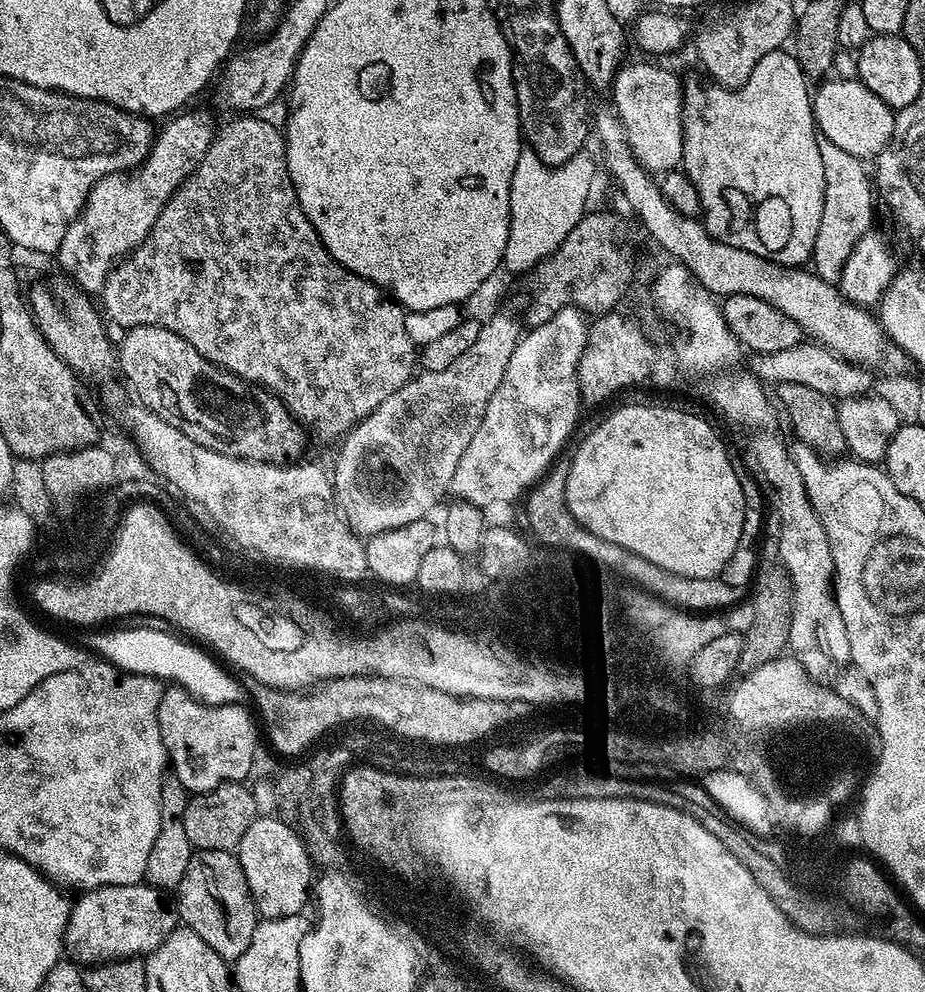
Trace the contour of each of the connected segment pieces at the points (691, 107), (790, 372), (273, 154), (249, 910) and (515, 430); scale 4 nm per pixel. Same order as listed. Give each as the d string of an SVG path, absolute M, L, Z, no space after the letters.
M775 48L754 70L741 88L724 88L720 84L705 78L703 75L692 76L683 81L684 105L682 106L682 126L684 127L684 145L682 146L682 170L694 182L698 189L702 223L716 240L726 242L726 246L738 246L738 250L750 250L750 254L758 254L766 260L782 264L786 268L799 268L807 265L812 259L818 226L822 221L823 210L823 168L822 153L819 149L821 137L818 135L816 118L813 112L813 93L808 90L810 80L805 76L802 66L791 51Z
M808 340L801 341L787 350L753 353L748 370L759 378L760 382L770 386L782 382L797 382L813 387L819 393L826 394L833 400L846 397L867 395L873 388L873 373L859 364L850 363L829 351L824 345Z
M240 114L229 124L215 129L213 142L202 162L184 180L180 188L173 194L172 199L162 210L154 222L149 236L121 260L105 280L102 291L102 312L109 321L121 324L121 329L127 330L134 326L162 326L166 330L176 332L202 358L214 362L219 368L225 368L238 378L257 385L283 400L288 405L289 412L307 426L320 440L336 440L347 436L355 424L366 419L390 394L394 394L408 380L411 380L418 368L418 346L406 332L405 309L401 308L389 293L371 284L366 278L354 274L341 266L326 250L322 238L318 238L318 230L306 218L300 208L298 194L290 182L288 163L286 162L285 133L277 125L261 119L256 114Z
M196 850L190 858L190 866L186 866L186 874L182 877L180 887L175 889L174 911L183 927L194 930L214 954L218 954L225 962L235 962L239 956L246 954L246 946L250 946L250 938L254 938L254 930L258 923L256 903L250 894L250 886L246 882L246 874L242 872L239 855L222 850Z
M563 308L549 320L539 321L532 327L536 328L529 332L527 329L518 346L514 346L506 374L502 374L502 382L498 382L498 390L494 390L486 414L482 414L482 422L478 430L474 430L474 438L470 438L470 446L466 446L466 454L462 454L462 462L458 462L458 470L454 470L454 478L448 487L448 492L454 494L456 500L477 504L482 510L487 509L487 504L504 504L520 495L521 499L553 467L555 456L571 438L580 416L582 397L576 371L584 349L588 347L589 317L581 309Z

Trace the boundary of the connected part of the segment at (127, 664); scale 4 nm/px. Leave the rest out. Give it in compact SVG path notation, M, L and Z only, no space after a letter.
M104 626L92 630L88 636L87 647L96 651L99 659L113 664L123 672L137 673L139 676L154 677L162 682L171 682L181 686L196 700L208 705L240 704L247 699L247 687L236 680L231 671L226 672L209 651L203 647L182 639L175 633L156 631L138 627L128 629L116 626Z

